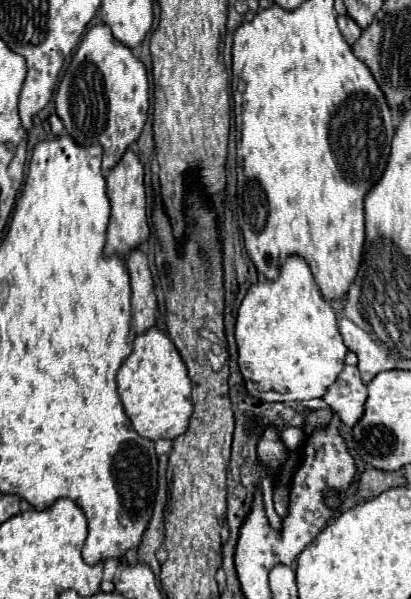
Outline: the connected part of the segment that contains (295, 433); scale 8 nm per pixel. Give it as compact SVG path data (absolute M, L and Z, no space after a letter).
M291 426L291 428L285 428L285 430L281 432L281 440L287 444L289 450L297 450L297 448L301 448L301 446L305 444L307 434L305 434L303 428L299 428L299 426Z

